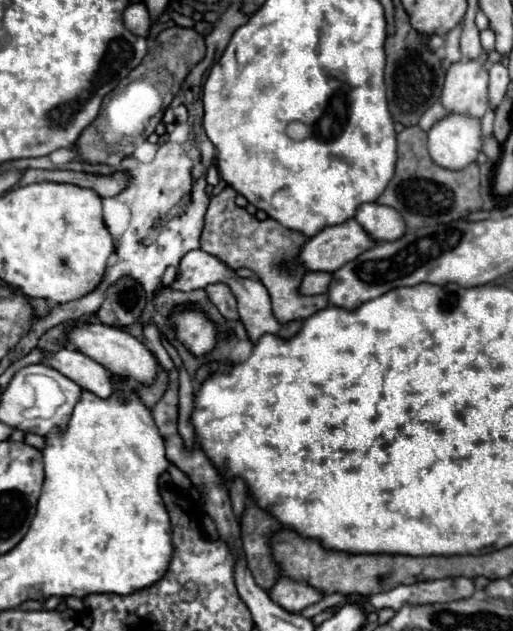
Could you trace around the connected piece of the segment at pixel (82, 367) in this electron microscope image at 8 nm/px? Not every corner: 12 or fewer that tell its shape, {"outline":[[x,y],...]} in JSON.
{"outline":[[63,346],[43,362],[99,398],[111,396],[111,372]]}

